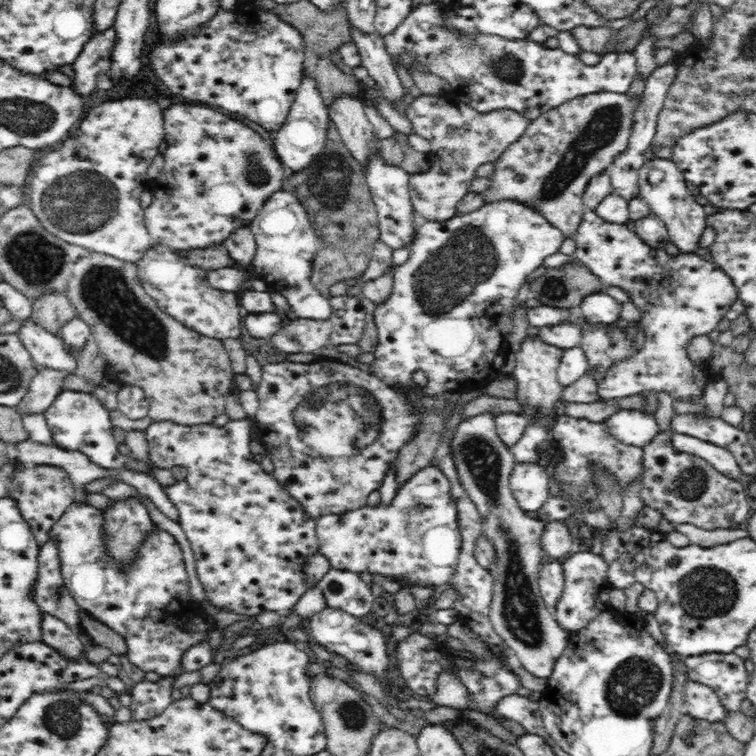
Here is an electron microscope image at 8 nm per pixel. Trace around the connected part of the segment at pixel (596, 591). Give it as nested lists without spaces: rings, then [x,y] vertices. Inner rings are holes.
[[[590,551],[575,552],[561,563],[564,575],[564,590],[556,604],[556,621],[568,632],[580,632],[601,612],[611,610],[609,592],[613,586],[609,582],[609,563],[602,555]]]

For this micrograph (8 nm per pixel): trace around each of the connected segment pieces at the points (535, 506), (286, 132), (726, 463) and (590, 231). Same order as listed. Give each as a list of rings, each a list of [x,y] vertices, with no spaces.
[[[518,463],[514,465],[514,472],[510,476],[510,487],[518,501],[519,508],[524,511],[538,511],[547,500],[547,495],[550,494],[548,484],[554,484],[554,482],[548,482],[553,480],[552,476],[546,473],[546,470],[542,469],[542,466],[534,465],[533,463]]]
[[[304,75],[282,128],[270,136],[280,162],[290,173],[306,168],[321,154],[327,141],[329,122],[329,108],[324,105],[322,94],[316,83]]]
[[[669,433],[669,435],[678,451],[698,456],[708,462],[723,477],[730,481],[740,482],[741,467],[728,450],[687,434]]]
[[[586,210],[582,214],[582,220],[579,222],[577,231],[575,232],[574,239],[576,240],[576,252],[573,253],[574,258],[586,265],[604,284],[604,286],[618,286],[618,288],[624,289],[630,296],[630,300],[634,302],[637,308],[641,312],[639,323],[645,331],[645,343],[644,346],[636,352],[630,358],[622,358],[620,362],[612,364],[598,383],[598,394],[601,396],[602,400],[608,401],[609,399],[620,399],[632,395],[640,395],[642,392],[668,392],[672,398],[676,400],[684,400],[684,402],[699,402],[702,397],[702,392],[704,390],[704,384],[706,384],[706,378],[704,378],[704,373],[700,372],[698,374],[692,374],[696,370],[696,366],[690,360],[687,353],[688,343],[695,336],[710,334],[714,328],[718,329],[718,324],[720,320],[729,312],[729,308],[736,302],[738,299],[738,291],[736,284],[733,282],[733,279],[721,269],[720,266],[717,266],[713,262],[713,258],[710,258],[710,254],[707,251],[699,251],[695,253],[682,253],[678,250],[678,254],[670,254],[670,250],[658,249],[650,247],[649,244],[644,242],[634,231],[630,229],[630,224],[618,224],[616,222],[608,222],[603,218],[600,218],[595,211]]]

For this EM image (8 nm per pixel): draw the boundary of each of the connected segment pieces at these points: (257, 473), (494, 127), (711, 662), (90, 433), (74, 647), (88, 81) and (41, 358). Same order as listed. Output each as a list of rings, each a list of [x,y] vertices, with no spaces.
[[[247,416],[241,420],[231,420],[222,426],[222,428],[216,428],[212,424],[184,426],[181,423],[172,421],[152,421],[152,424],[145,430],[148,449],[150,449],[148,459],[150,459],[151,464],[156,466],[156,469],[172,470],[175,467],[184,467],[187,470],[188,479],[175,482],[171,487],[168,487],[167,494],[174,503],[174,507],[178,509],[180,527],[182,527],[186,536],[188,536],[191,544],[197,575],[200,582],[204,584],[205,598],[208,598],[216,608],[226,608],[226,610],[232,610],[232,612],[238,612],[238,614],[246,614],[248,617],[256,616],[262,610],[274,610],[274,612],[278,612],[278,610],[290,610],[300,600],[302,594],[313,587],[304,581],[302,569],[305,560],[314,553],[320,553],[317,537],[317,520],[313,516],[310,516],[307,508],[298,499],[290,496],[289,492],[281,486],[281,482],[279,482],[277,476],[266,474],[262,468],[258,468],[258,464],[254,464],[250,447],[250,428],[250,417]]]
[[[428,95],[414,99],[404,115],[413,125],[412,132],[428,139],[431,146],[427,154],[428,172],[413,174],[409,178],[411,203],[420,219],[436,222],[457,216],[456,205],[468,194],[474,170],[486,162],[500,160],[502,154],[524,136],[530,122],[514,110],[502,108],[480,112],[462,102]]]
[[[717,651],[681,660],[688,680],[714,689],[725,712],[739,712],[746,698],[749,674],[744,662],[737,654]]]
[[[66,390],[49,406],[44,417],[56,447],[80,452],[92,463],[112,472],[114,469],[124,468],[128,457],[118,452],[119,444],[115,439],[108,413],[109,411],[92,393]]]
[[[42,613],[40,628],[42,642],[57,650],[64,658],[76,660],[85,650],[78,635],[63,621],[51,614]]]
[[[114,26],[94,35],[93,40],[84,47],[82,54],[72,64],[74,76],[71,77],[71,88],[85,97],[96,89],[96,76],[100,72],[109,73],[111,69],[111,56],[116,40],[118,37]]]
[[[36,319],[22,320],[18,336],[31,354],[33,362],[39,367],[76,370],[77,360],[64,348],[63,340],[58,335],[50,334]]]

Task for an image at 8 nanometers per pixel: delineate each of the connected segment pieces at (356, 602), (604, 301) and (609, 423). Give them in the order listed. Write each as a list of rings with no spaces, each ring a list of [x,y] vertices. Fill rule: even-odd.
[[[332,568],[324,574],[316,587],[324,594],[330,608],[345,610],[358,617],[371,613],[375,597],[370,585],[361,580],[358,573]]]
[[[604,292],[585,296],[581,304],[582,308],[579,308],[579,311],[591,323],[601,322],[606,325],[622,323],[620,317],[621,304]]]
[[[620,409],[602,423],[608,434],[628,446],[644,448],[656,434],[662,432],[655,415],[644,410]]]

